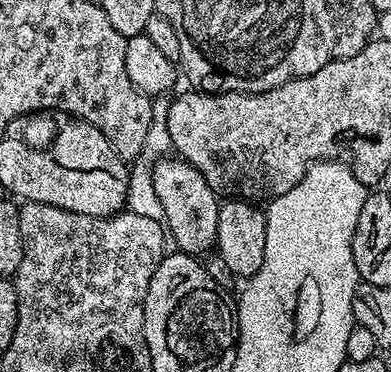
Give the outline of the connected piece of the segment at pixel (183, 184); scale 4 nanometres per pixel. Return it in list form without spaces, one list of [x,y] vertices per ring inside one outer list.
[[[168,155],[157,161],[160,162],[152,165],[154,195],[158,195],[158,203],[162,203],[163,224],[171,244],[173,241],[176,244],[173,246],[181,253],[207,254],[216,243],[218,211],[221,207],[218,195],[190,162],[176,155]]]

